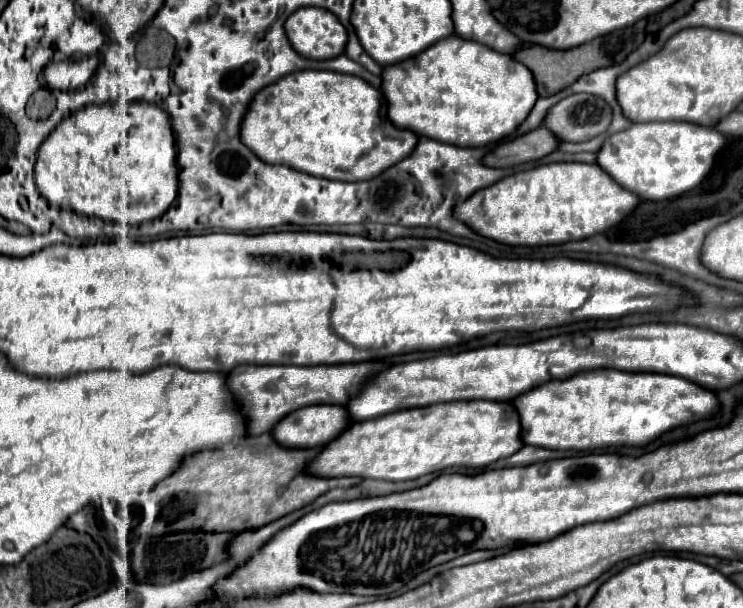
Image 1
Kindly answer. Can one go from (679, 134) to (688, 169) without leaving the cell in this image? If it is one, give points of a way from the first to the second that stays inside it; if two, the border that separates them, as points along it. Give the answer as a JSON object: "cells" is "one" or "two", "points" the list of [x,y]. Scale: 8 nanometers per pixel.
{"cells":"one","points":[[687,150]]}

